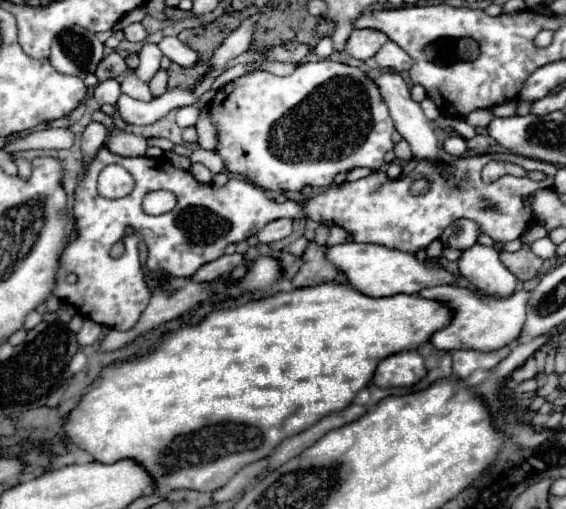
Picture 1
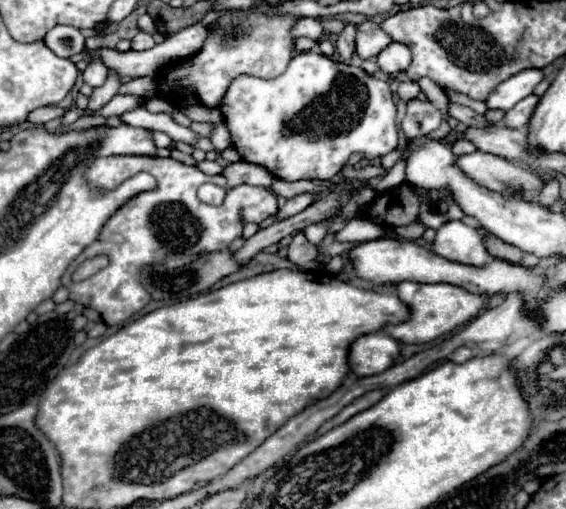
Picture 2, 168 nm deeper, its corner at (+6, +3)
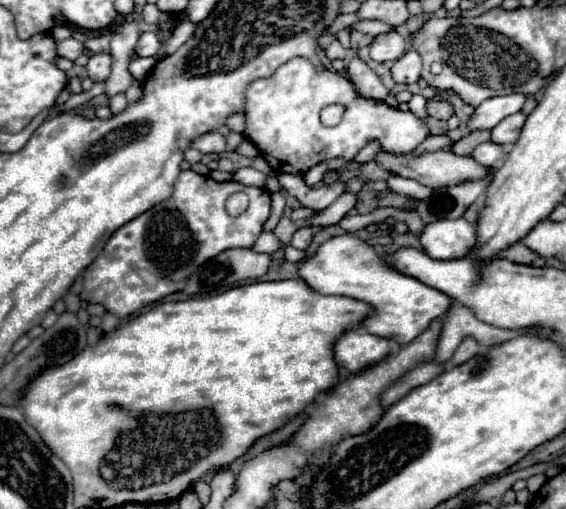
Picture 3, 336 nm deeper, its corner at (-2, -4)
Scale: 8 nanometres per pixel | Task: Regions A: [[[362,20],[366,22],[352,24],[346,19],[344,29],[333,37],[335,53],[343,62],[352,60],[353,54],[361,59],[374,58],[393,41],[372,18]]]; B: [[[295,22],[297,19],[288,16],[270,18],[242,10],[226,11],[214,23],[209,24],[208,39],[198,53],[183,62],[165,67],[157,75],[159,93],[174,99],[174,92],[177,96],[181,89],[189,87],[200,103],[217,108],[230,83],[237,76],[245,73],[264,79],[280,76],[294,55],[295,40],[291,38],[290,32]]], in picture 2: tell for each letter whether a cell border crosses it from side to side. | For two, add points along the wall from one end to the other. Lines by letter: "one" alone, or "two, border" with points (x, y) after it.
A: two, border (357, 24), (354, 37), (355, 53)
B: one

